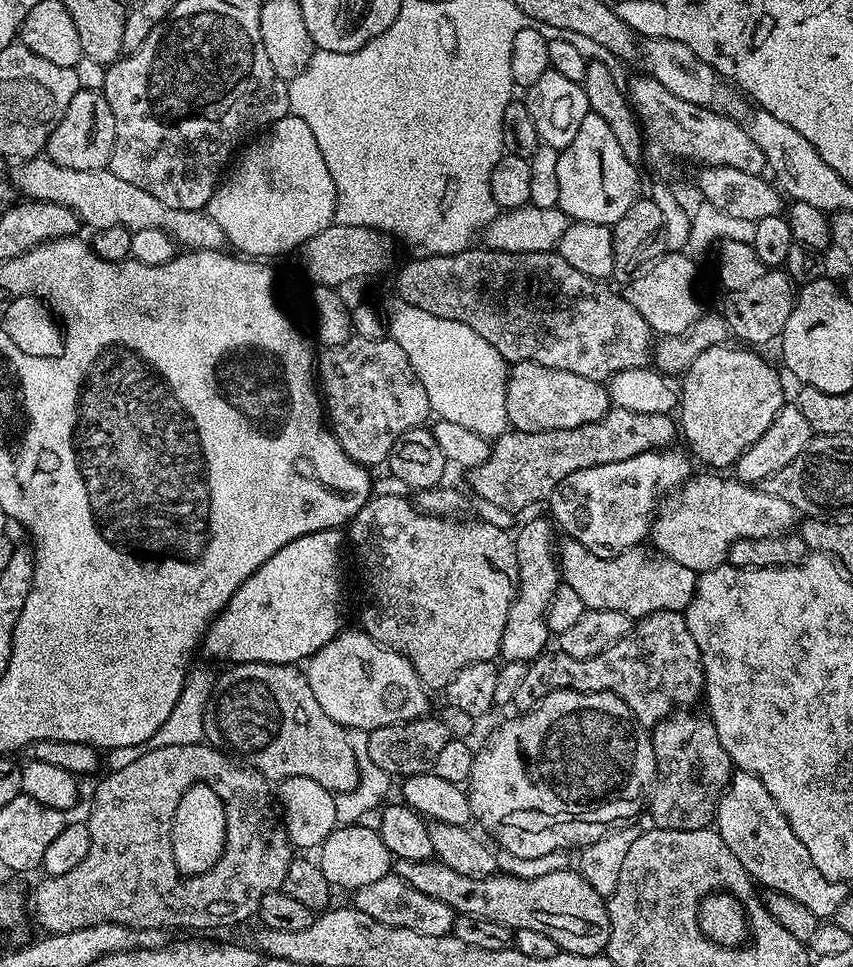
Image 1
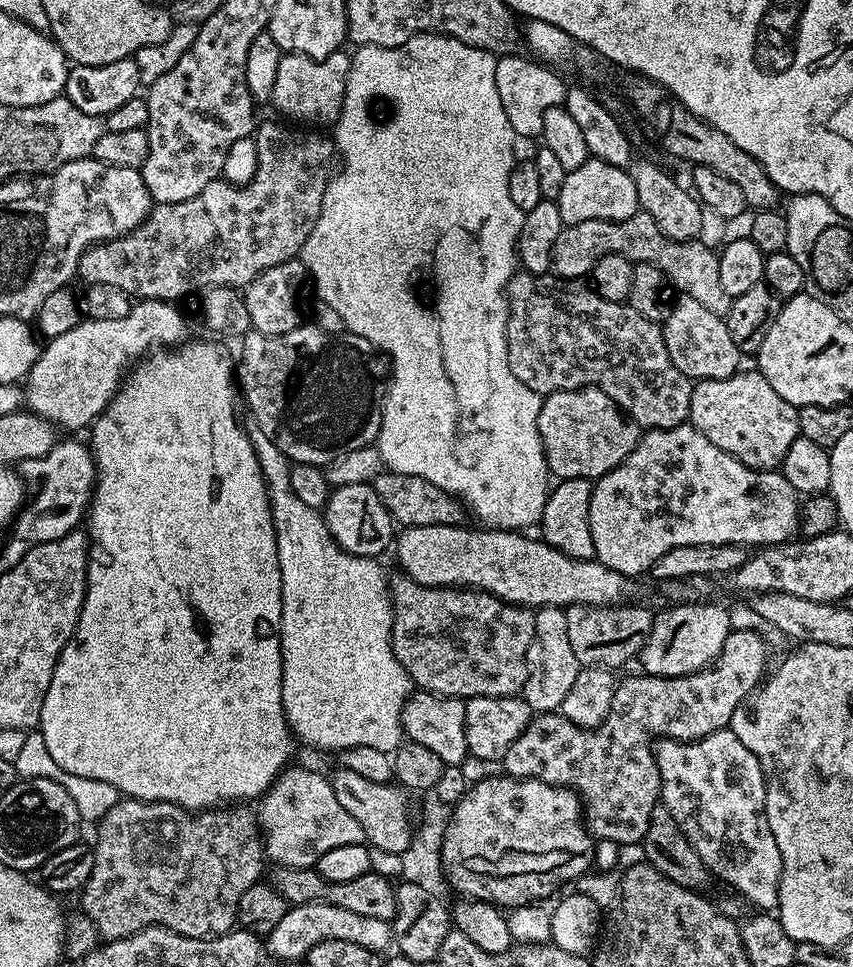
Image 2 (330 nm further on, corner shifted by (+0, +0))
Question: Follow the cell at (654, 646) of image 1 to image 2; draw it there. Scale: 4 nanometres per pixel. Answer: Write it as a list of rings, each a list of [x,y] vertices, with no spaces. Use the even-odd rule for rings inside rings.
[[[739,628],[729,632],[718,658],[707,668],[694,674],[639,674],[640,676],[621,679],[614,690],[608,716],[597,728],[579,728],[560,715],[559,711],[533,715],[514,746],[506,750],[502,761],[503,771],[520,780],[541,780],[557,788],[572,789],[580,797],[584,823],[597,841],[609,840],[621,846],[639,845],[646,834],[646,826],[650,826],[650,814],[654,814],[654,810],[661,803],[660,775],[656,765],[654,741],[657,738],[701,740],[703,736],[725,731],[737,719],[745,701],[765,679],[764,667],[768,664],[768,648],[764,645],[763,638],[752,628]]]

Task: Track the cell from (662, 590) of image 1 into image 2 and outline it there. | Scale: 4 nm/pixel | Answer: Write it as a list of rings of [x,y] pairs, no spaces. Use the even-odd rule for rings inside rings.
[[[680,602],[675,606],[668,606],[665,612],[655,613],[652,629],[644,643],[638,657],[643,671],[650,676],[685,676],[694,674],[698,670],[707,668],[713,660],[718,658],[722,646],[726,642],[729,632],[733,631],[734,623],[728,617],[728,612],[720,604],[700,604],[701,602]]]

